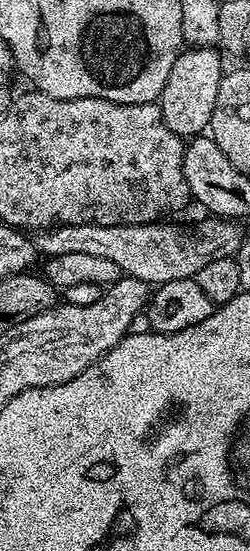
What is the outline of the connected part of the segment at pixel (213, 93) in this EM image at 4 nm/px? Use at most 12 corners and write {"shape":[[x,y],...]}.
{"shape":[[216,47],[181,50],[159,97],[175,135],[209,130],[226,67]]}

